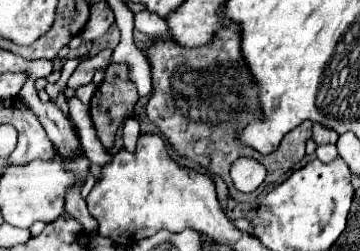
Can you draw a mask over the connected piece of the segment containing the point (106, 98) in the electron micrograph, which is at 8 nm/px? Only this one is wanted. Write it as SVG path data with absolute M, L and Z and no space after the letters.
M111 63L105 69L105 77L97 87L89 113L103 147L113 147L115 131L119 123L133 111L139 95L135 85L129 81L127 67Z

